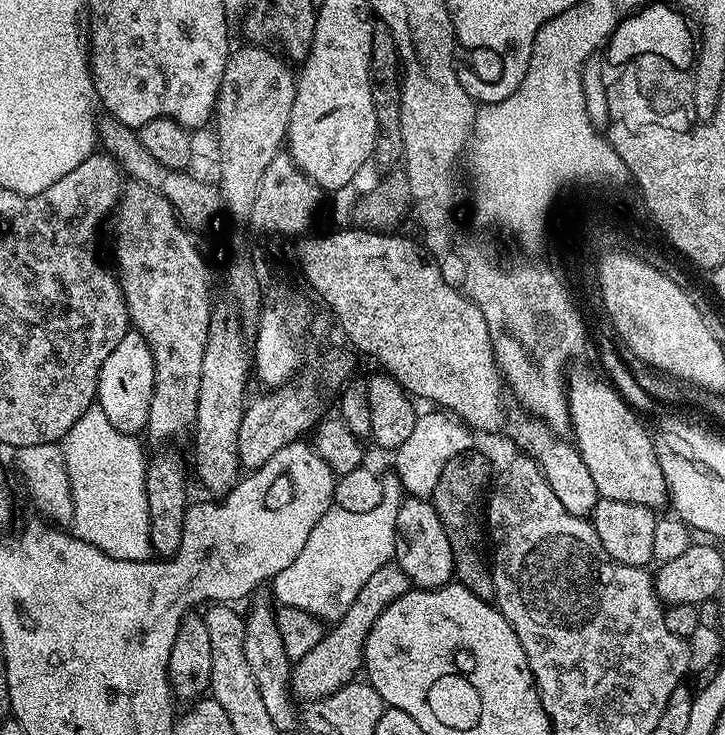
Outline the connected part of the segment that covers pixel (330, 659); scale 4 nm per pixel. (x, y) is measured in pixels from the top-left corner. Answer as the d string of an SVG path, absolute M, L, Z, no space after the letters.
M394 562L378 566L378 571L370 574L366 586L358 590L358 598L350 602L350 610L346 610L342 619L335 621L325 631L324 637L320 639L318 646L314 646L314 650L310 650L310 654L292 664L290 687L293 697L297 701L305 700L305 702L320 700L323 696L334 694L334 690L353 683L359 677L356 675L361 675L364 667L366 638L374 622L378 622L378 614L382 614L382 610L386 610L390 602L402 598L402 594L409 592L412 587L410 578L406 578L404 571Z

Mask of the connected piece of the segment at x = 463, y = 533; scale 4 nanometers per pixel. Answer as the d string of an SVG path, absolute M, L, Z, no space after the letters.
M473 450L450 458L450 462L446 462L442 474L438 477L438 486L434 486L430 499L446 530L446 538L450 538L450 550L454 554L456 571L455 583L466 586L470 594L492 602L495 601L496 591L490 560L486 555L486 493L494 476L494 468L492 472L487 458L479 456L478 452Z

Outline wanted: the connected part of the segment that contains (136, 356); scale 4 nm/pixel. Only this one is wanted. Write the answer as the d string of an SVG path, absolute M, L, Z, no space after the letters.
M130 330L114 346L110 353L110 358L102 362L102 370L98 374L98 390L96 391L96 403L105 411L106 418L110 418L113 426L118 426L118 430L140 434L145 431L148 415L150 414L150 398L154 394L154 358L150 346L140 337L139 332Z

